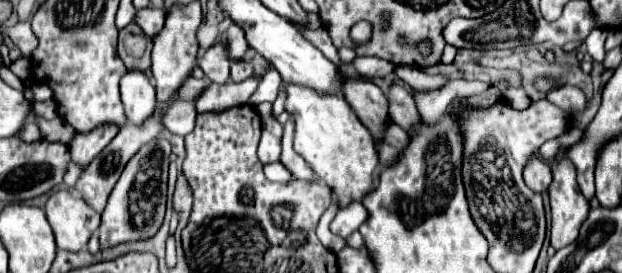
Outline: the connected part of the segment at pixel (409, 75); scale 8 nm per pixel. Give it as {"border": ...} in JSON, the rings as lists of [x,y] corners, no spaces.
{"border":[[[396,67],[392,71],[392,79],[396,79],[396,81],[402,79],[404,83],[408,83],[416,91],[440,89],[446,83],[446,79],[442,75],[430,75],[430,73],[424,73],[420,69],[412,69],[412,67]]]}

